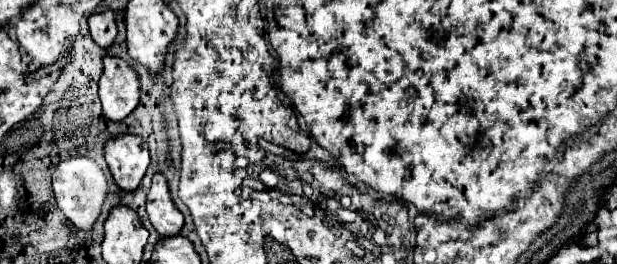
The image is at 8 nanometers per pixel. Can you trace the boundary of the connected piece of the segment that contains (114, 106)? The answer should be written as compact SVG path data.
M106 55L98 93L104 115L110 121L122 121L140 103L140 77L124 59Z

